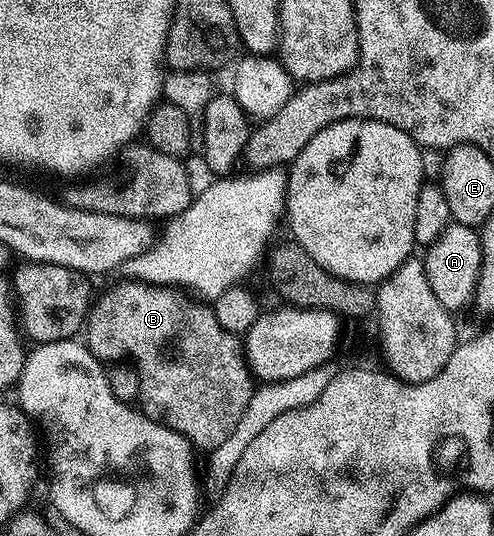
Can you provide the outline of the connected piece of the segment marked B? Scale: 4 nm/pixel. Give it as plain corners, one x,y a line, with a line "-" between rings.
123,282
91,304
86,320
86,346
92,351
93,360
105,359
105,364
112,365
127,360
127,355
136,355
134,366
140,378
139,410
163,427
185,435
193,448
211,453
230,437
230,433
234,433
234,429
238,429
238,421
242,421
242,413
246,413
246,405
250,405
254,390
254,376
244,359
241,340
218,325
218,317
207,302
187,299
184,296
187,294
175,287

